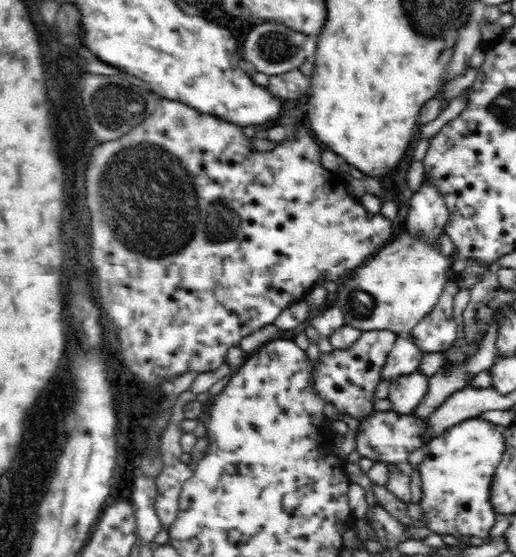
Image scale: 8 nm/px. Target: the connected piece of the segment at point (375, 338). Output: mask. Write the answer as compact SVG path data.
M386 329L379 331L362 332L361 337L353 342L347 349L334 349L328 353L317 356L317 361L312 363L310 381L313 383L313 392L322 400L323 405L333 405L337 413L349 415L355 421L361 423L363 418L377 413L375 401L377 401L377 385L383 381L383 365L387 363L387 355L391 351L398 336Z

